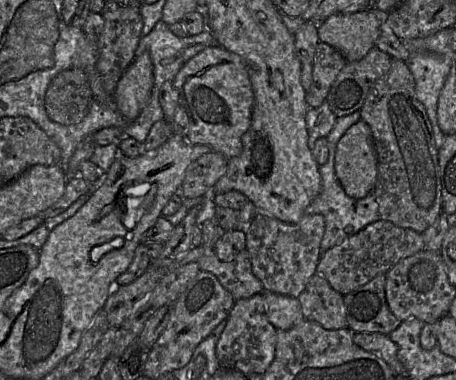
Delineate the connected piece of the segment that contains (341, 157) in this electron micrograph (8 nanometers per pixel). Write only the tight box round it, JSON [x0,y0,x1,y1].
[335,119,377,199]

